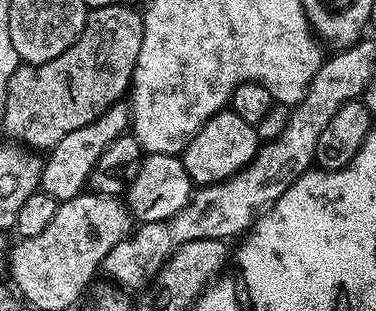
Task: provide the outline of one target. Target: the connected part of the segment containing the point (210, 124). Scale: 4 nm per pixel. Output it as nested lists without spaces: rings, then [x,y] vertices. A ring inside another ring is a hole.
[[[224,108],[220,113],[213,114],[196,131],[180,155],[191,183],[198,188],[211,186],[217,182],[225,182],[238,171],[245,169],[259,152],[258,133],[259,131],[252,124],[240,120],[240,116],[236,116],[234,110]]]

